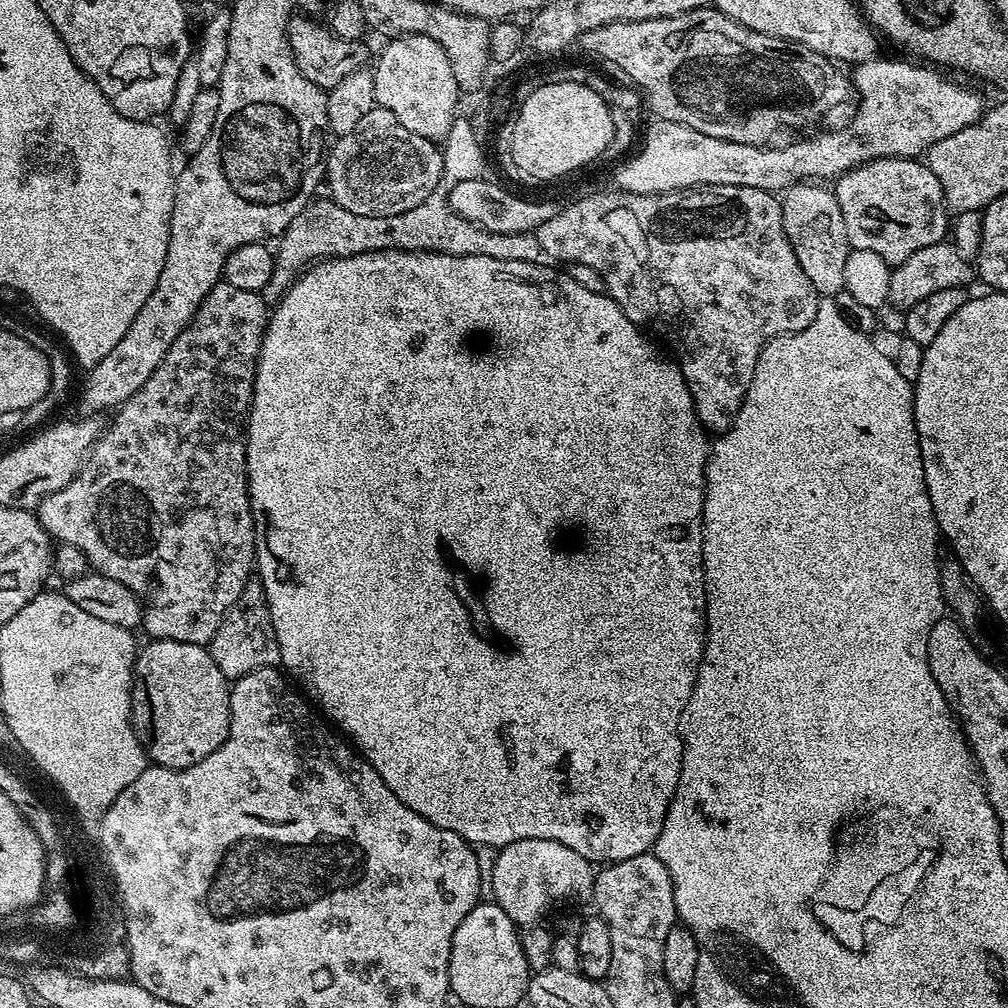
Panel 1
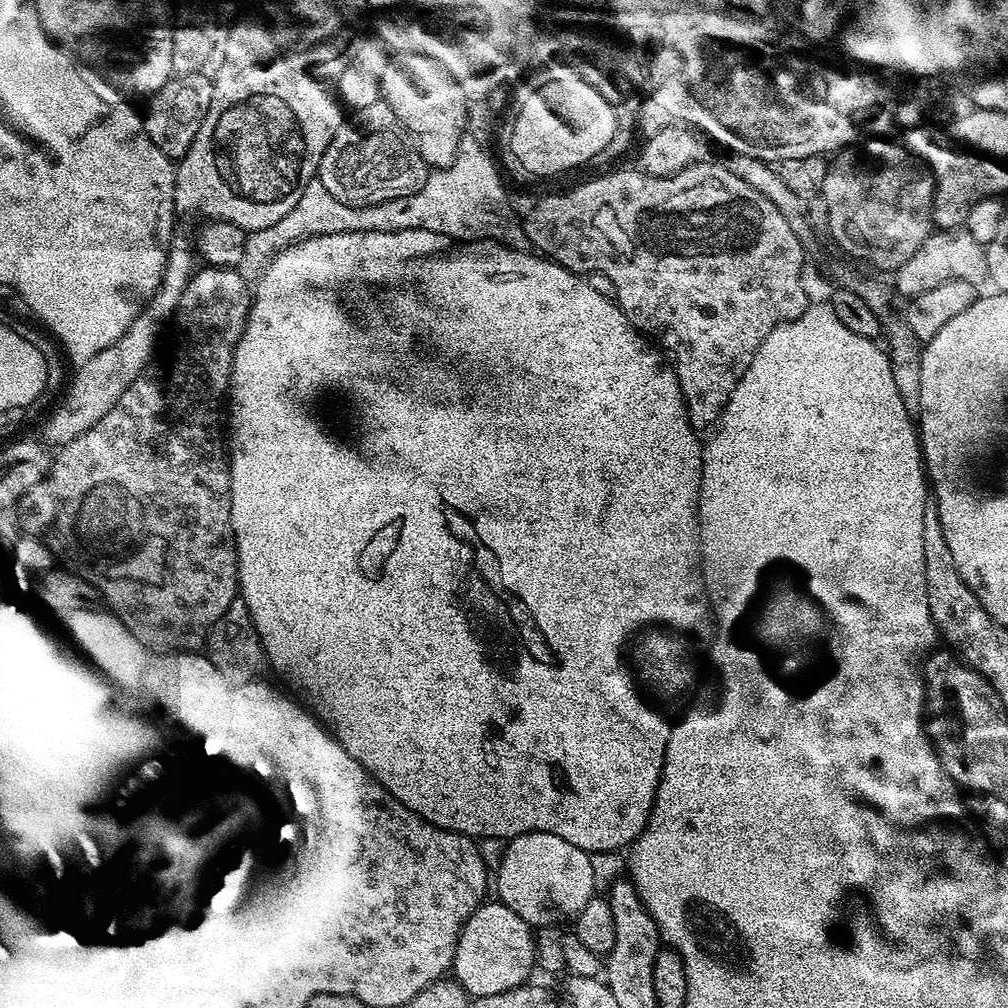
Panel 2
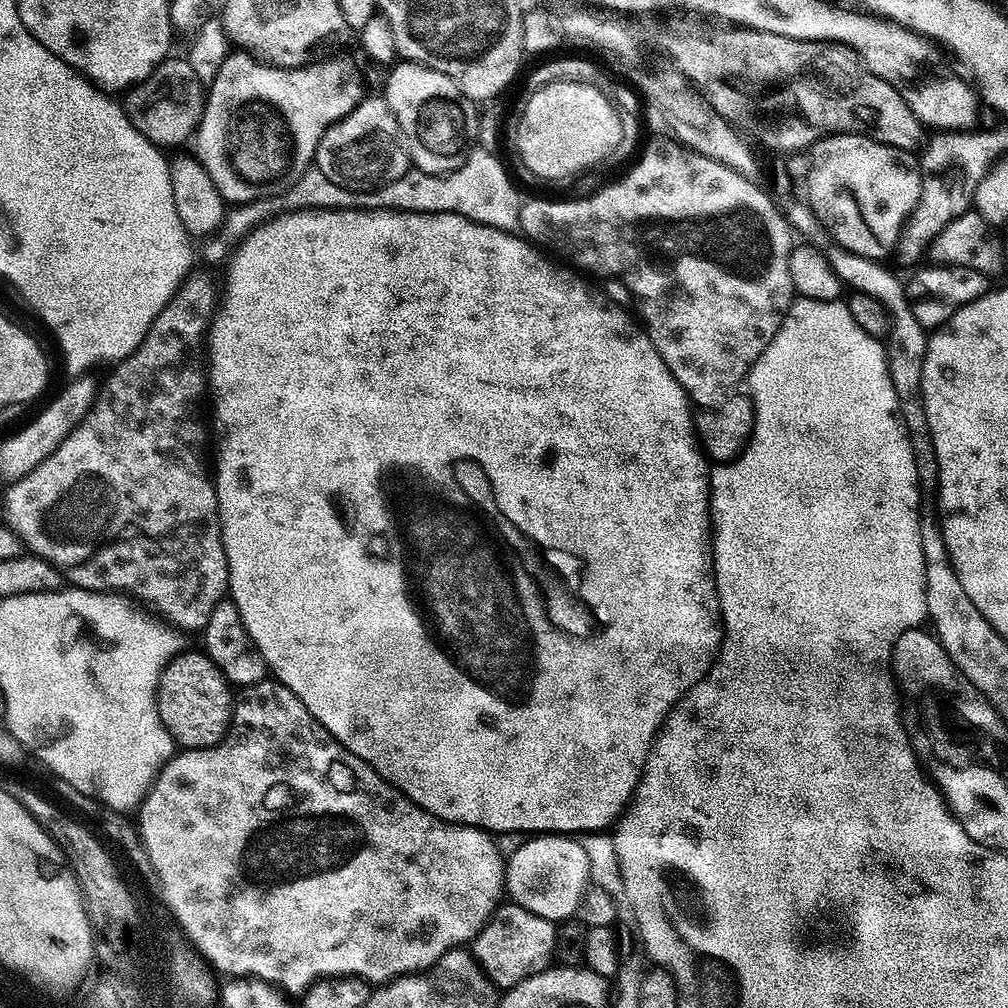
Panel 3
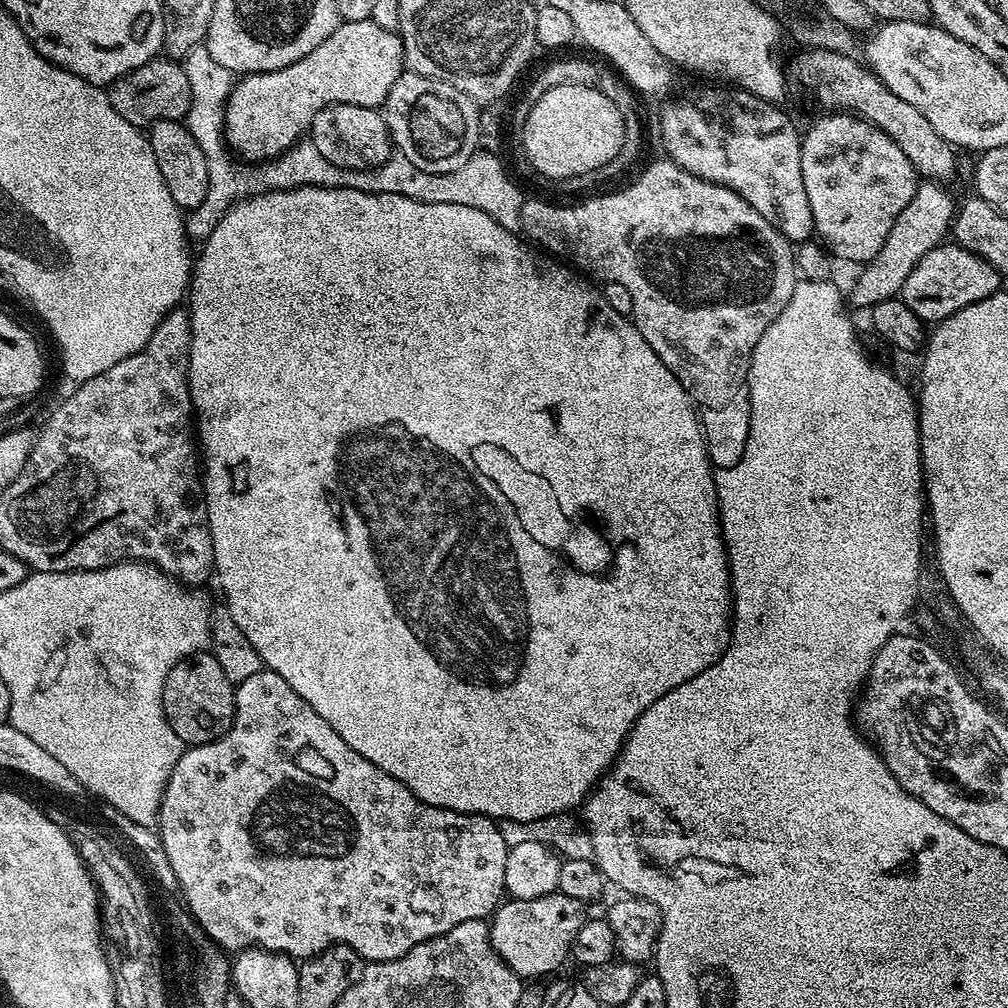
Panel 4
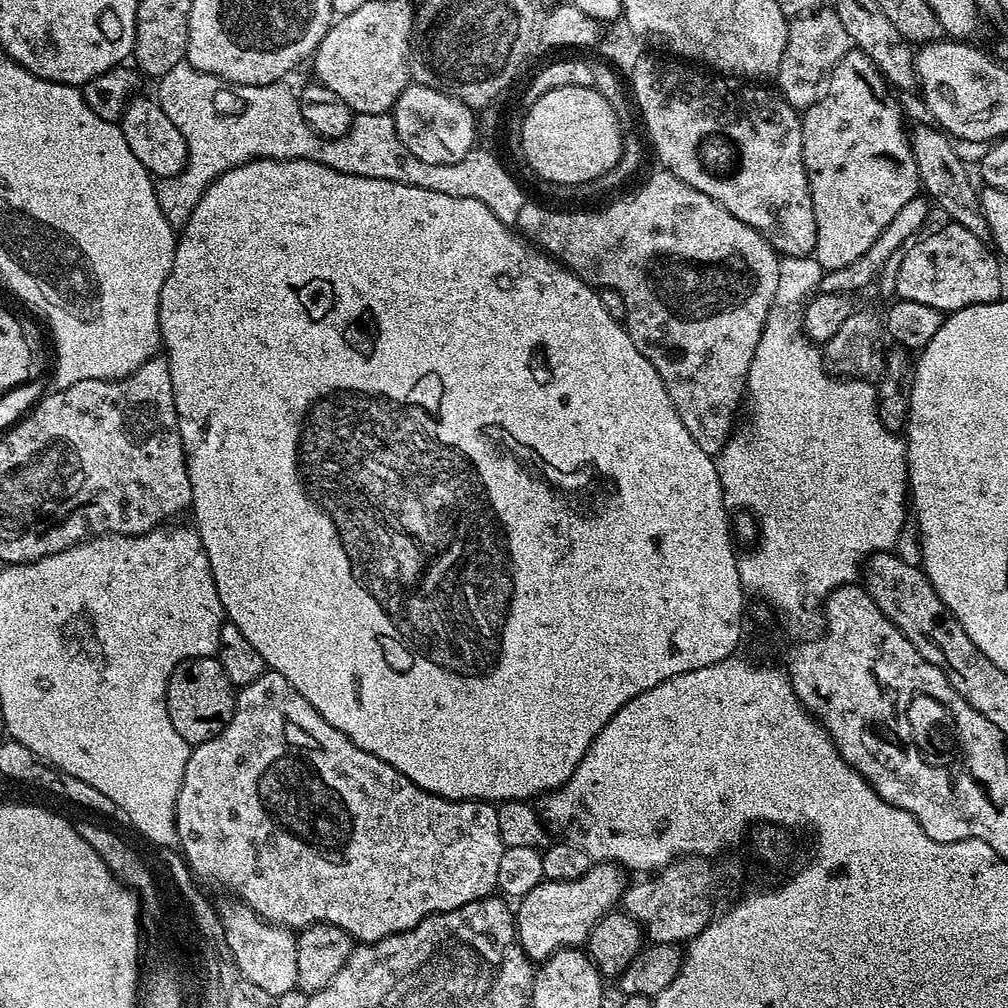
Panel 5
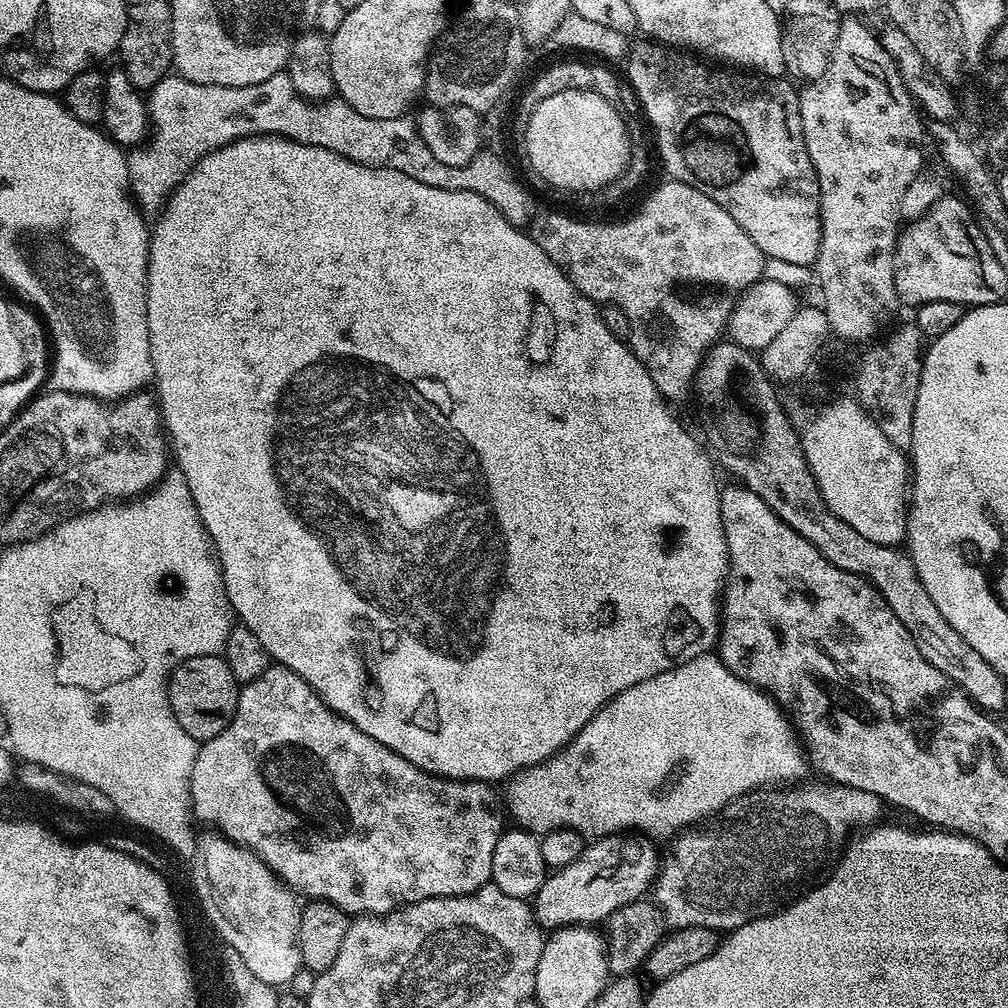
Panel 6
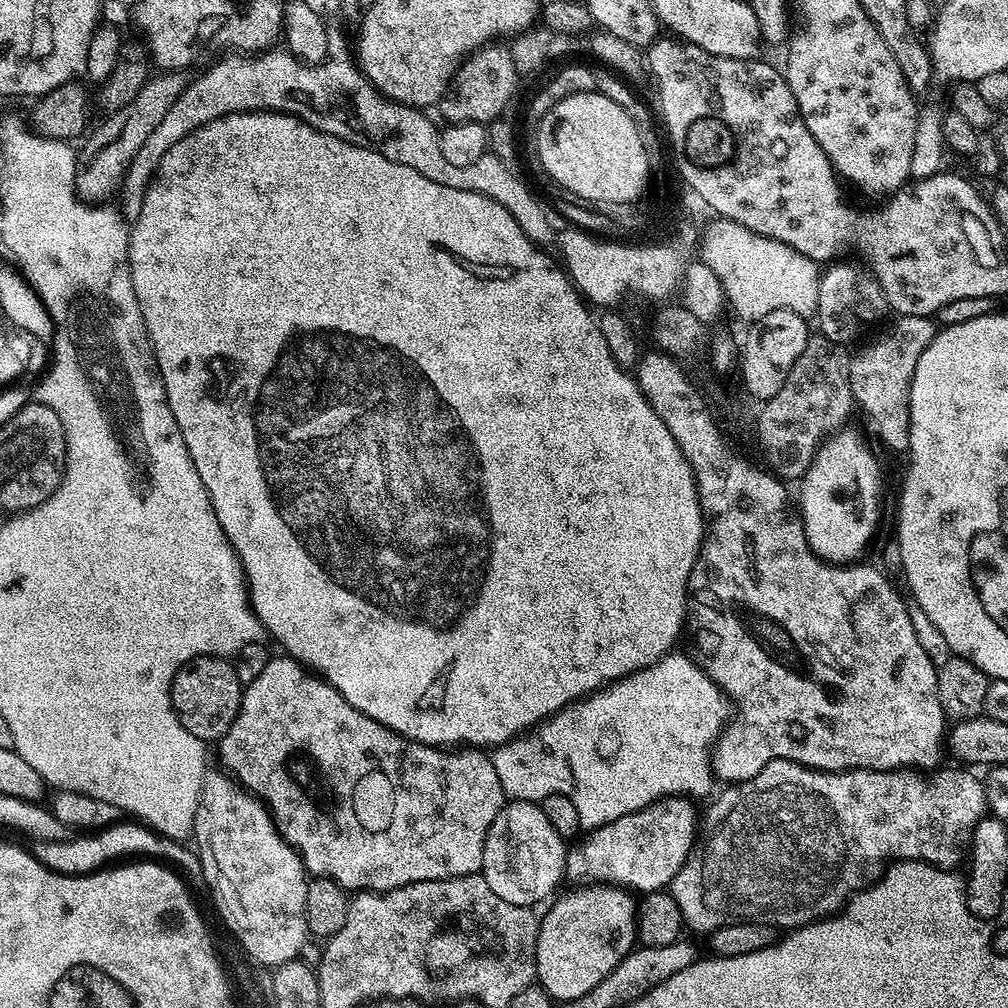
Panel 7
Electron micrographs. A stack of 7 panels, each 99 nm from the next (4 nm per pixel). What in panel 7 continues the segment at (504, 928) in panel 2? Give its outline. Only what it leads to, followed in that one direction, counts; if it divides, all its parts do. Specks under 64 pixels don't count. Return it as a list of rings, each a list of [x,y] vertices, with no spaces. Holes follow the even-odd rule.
[[[681,795],[666,796],[637,812],[628,812],[614,818],[614,822],[591,829],[567,849],[564,858],[564,875],[576,886],[615,886],[636,894],[658,892],[667,889],[686,862],[692,842],[698,835],[698,816],[692,813],[692,803]]]

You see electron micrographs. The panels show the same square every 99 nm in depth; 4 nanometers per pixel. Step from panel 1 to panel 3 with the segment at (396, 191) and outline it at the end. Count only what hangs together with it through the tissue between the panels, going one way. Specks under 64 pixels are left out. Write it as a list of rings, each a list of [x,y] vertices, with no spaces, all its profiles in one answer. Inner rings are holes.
[[[361,100],[353,112],[335,120],[318,142],[315,167],[339,188],[375,189],[381,183],[383,172],[392,172],[408,160],[408,149],[404,146],[394,114],[385,111],[381,101],[376,100]]]

